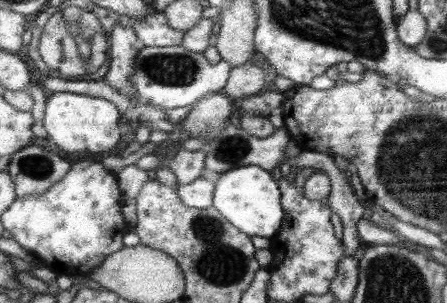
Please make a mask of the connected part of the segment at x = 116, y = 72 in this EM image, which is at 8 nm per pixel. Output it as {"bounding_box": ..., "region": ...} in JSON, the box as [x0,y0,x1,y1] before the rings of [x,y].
{"bounding_box":[105,22,145,96],"region":[[[117,22],[109,35],[109,71],[105,75],[105,82],[117,88],[127,96],[137,96],[137,89],[131,85],[131,72],[135,56],[145,47],[136,33],[129,27]]]}

